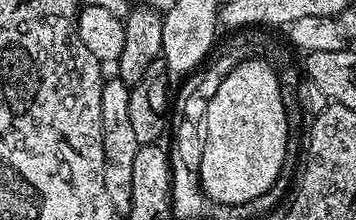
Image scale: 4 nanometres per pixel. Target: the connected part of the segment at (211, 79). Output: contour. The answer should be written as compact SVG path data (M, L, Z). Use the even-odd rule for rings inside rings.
M249 28L229 33L228 38L221 37L218 45L212 53L204 59L202 65L195 72L188 75L179 83L180 91L175 91L174 105L170 110L170 138L172 134L171 153L174 155L174 166L177 171L184 174L199 171L202 160L202 148L204 146L204 135L202 127L206 108L210 100L214 100L214 92L218 92L218 84L230 76L230 72L238 64L242 64L248 58L263 58L267 60L272 69L280 78L280 91L282 92L282 108L286 108L286 124L288 125L288 143L286 144L286 156L280 169L281 179L295 179L302 166L302 143L306 134L306 115L300 103L300 84L302 81L302 70L299 65L292 63L293 51L283 41L275 38L275 33L264 28Z

